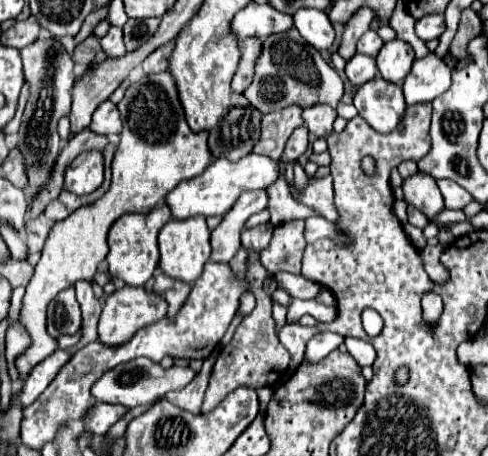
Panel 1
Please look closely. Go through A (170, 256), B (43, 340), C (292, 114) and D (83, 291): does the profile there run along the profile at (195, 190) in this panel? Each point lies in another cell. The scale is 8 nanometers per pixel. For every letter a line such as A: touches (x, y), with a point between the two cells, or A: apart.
A: touches (189, 216)
B: touches (185, 180)
C: touches (267, 155)
D: apart

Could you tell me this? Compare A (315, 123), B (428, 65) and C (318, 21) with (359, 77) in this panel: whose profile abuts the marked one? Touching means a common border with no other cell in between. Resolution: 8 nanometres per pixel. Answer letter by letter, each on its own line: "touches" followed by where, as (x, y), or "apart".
A: apart
B: apart
C: apart

